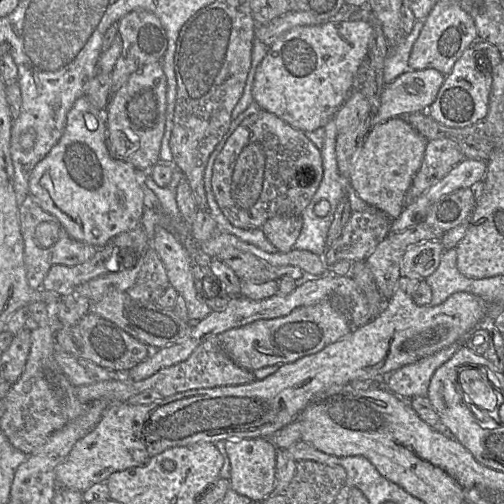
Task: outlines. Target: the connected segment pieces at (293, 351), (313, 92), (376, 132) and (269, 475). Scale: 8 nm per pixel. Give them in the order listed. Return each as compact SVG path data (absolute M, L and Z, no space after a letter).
M327 299L314 305L296 308L283 317L261 319L229 329L219 334L219 340L224 351L238 366L254 372L267 366L293 363L304 356L315 354L348 336L352 331L343 305L338 305L335 299Z
M329 20L316 26L299 26L292 28L288 32L281 35L269 46L269 50L266 56L259 64L255 73L254 83L252 87L252 95L254 101L257 102L261 109L276 115L292 127L303 132L309 132L317 130L319 128L324 128L325 125L333 117L335 117L336 113L346 102L349 94L351 93L357 72L367 57L372 35L373 29L371 25L364 20Z
M403 117L391 118L371 128L361 149L355 153L350 171L350 183L357 195L368 205L385 212L391 219L398 218L405 206L405 194L418 172L428 141L421 136Z
M267 438L227 439L225 449L230 460L230 485L240 495L261 501L276 488L277 448Z

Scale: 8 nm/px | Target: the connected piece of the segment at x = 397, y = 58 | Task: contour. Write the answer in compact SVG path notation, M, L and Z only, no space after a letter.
M416 20L411 33L405 35L396 47L390 49L384 64L385 85L390 84L407 71L411 71L408 64L410 53L421 33L423 24L424 20Z

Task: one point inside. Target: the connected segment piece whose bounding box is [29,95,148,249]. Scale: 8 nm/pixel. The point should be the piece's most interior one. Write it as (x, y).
(96, 197)

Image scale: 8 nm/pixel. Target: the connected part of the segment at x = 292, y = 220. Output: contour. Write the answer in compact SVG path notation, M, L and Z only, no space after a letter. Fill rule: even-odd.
M275 216L268 219L262 226L266 238L281 253L294 249L301 233L303 219L298 216Z

